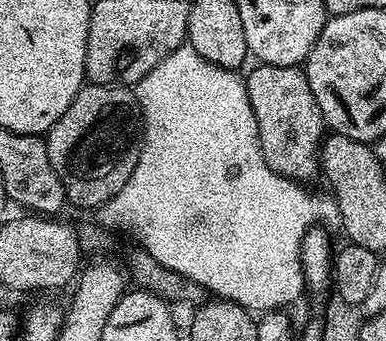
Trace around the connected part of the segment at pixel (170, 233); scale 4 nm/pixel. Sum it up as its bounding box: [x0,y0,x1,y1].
[100,43,336,311]

